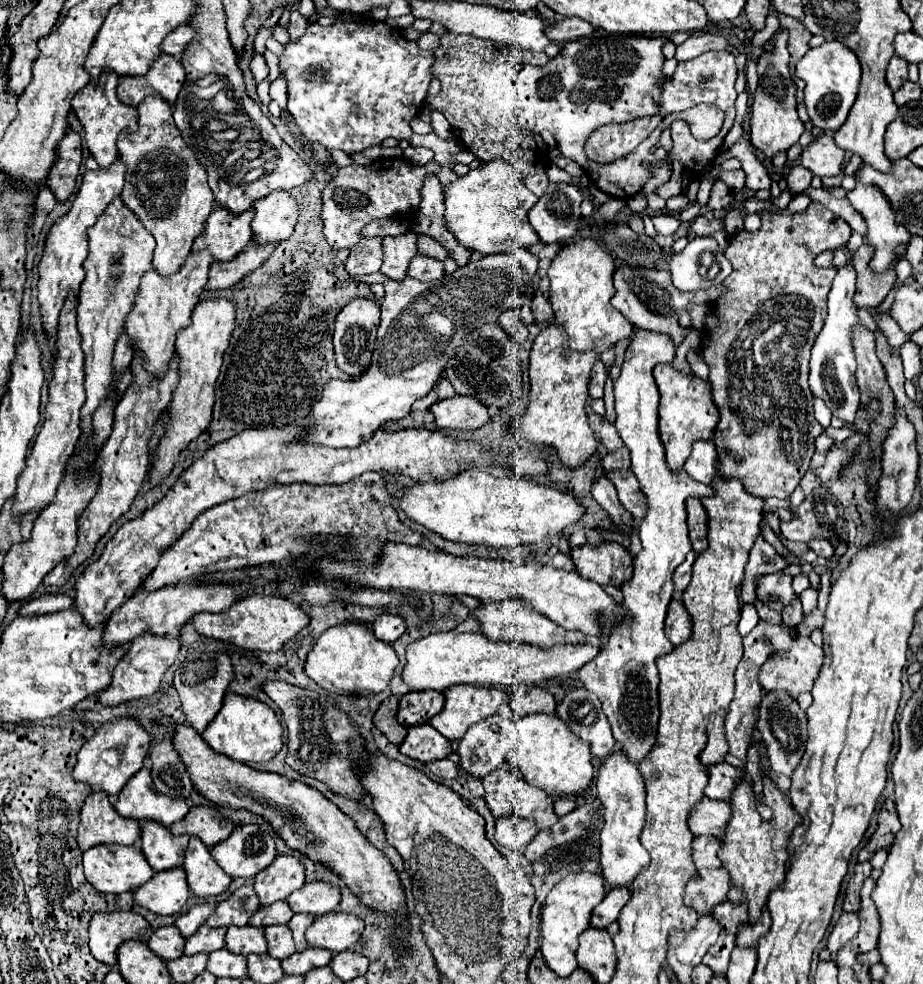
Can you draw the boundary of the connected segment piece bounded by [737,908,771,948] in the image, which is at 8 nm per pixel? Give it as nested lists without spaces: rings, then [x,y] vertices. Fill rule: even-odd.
[[[763,908],[763,914],[761,914],[761,918],[759,918],[757,924],[753,924],[753,926],[745,924],[745,926],[739,928],[739,934],[737,934],[737,946],[739,946],[739,948],[757,948],[759,938],[765,936],[765,934],[769,932],[769,928],[771,928],[769,910]]]

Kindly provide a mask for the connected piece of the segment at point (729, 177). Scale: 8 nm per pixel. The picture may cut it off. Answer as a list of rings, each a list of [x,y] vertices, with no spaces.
[[[743,170],[723,172],[723,174],[719,176],[719,180],[723,180],[731,190],[743,190],[743,188],[745,188],[745,176],[743,176]]]

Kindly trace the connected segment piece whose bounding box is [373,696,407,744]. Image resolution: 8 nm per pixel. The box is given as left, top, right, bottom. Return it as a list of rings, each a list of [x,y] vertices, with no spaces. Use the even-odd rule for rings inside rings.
[[[389,696],[381,702],[379,710],[373,716],[373,724],[393,742],[401,744],[407,736],[407,728],[397,722],[397,708],[399,708],[399,696]]]

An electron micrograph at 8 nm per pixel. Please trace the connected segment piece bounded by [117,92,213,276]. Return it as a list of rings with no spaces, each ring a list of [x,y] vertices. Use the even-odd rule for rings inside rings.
[[[155,92],[145,96],[137,106],[137,132],[123,132],[117,140],[119,154],[127,166],[121,198],[155,236],[157,248],[153,264],[161,276],[169,276],[183,266],[193,240],[203,232],[203,224],[213,210],[213,192],[207,184],[207,172],[193,150],[183,142],[171,112],[171,104],[159,100]]]

